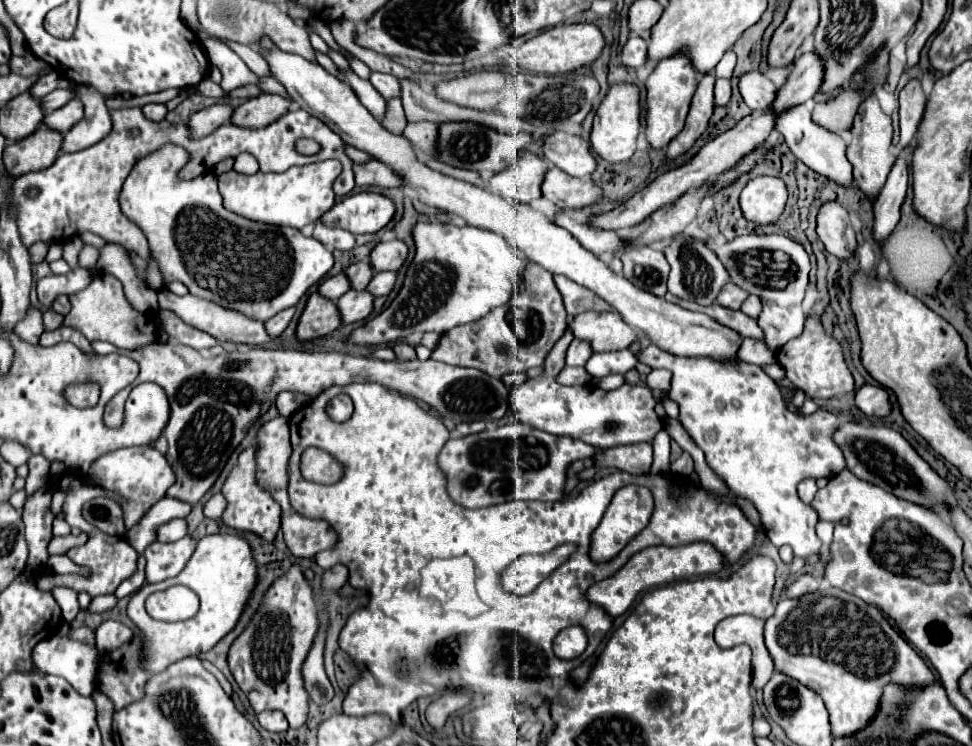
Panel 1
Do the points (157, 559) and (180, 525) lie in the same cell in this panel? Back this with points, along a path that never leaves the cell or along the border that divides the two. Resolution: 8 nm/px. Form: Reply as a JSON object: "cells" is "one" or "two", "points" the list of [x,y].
{"cells":"two","points":[[158,541],[163,543],[177,542],[178,540],[181,540],[182,538],[189,536],[190,534]]}

